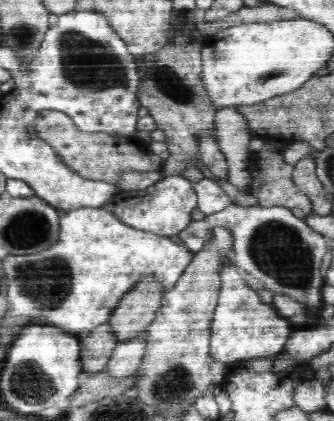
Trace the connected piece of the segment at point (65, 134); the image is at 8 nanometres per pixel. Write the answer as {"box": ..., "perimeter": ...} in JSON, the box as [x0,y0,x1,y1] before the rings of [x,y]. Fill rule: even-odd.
{"box":[35,109,163,186],"perimeter":[[[42,109],[35,119],[39,138],[53,147],[60,159],[75,170],[84,179],[105,181],[117,186],[120,181],[119,173],[132,169],[133,171],[158,171],[163,162],[161,157],[149,149],[147,142],[134,136],[109,136],[107,134],[85,134],[75,126],[73,120],[63,111]]]}

